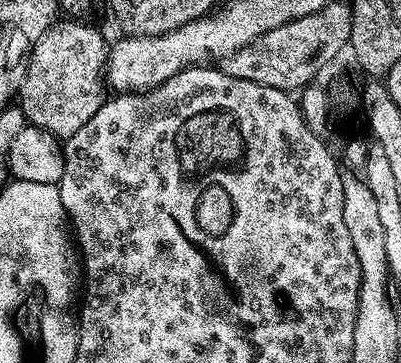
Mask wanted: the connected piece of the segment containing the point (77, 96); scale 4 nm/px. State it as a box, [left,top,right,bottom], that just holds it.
[17,20,109,140]

